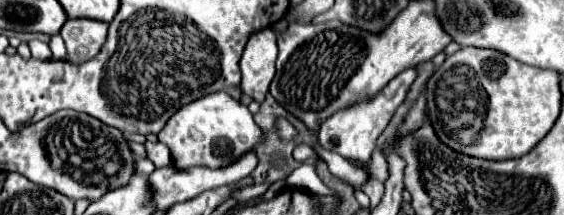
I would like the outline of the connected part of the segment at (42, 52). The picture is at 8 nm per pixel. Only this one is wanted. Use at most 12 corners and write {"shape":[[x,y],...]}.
{"shape":[[29,41],[35,59],[51,59],[51,49],[43,41]]}

